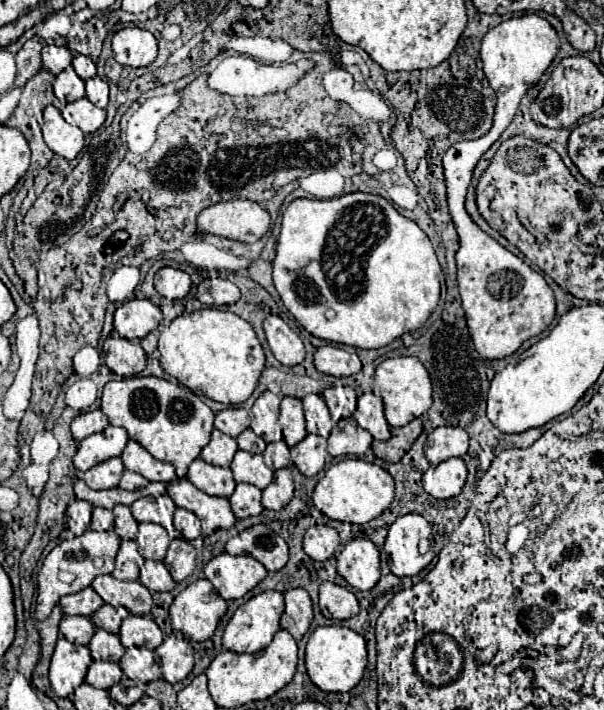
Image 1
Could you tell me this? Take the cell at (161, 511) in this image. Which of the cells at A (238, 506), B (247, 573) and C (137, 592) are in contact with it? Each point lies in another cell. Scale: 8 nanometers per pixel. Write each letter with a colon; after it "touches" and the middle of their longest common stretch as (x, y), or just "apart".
A: apart
B: apart
C: apart

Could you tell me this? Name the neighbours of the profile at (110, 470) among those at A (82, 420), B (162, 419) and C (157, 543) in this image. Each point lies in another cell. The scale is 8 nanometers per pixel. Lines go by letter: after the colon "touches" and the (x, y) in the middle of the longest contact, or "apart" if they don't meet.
A: apart
B: apart
C: apart

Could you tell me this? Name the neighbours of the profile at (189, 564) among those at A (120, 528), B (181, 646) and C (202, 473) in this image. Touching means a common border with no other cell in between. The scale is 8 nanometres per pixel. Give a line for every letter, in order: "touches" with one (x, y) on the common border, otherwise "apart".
A: apart
B: apart
C: apart

